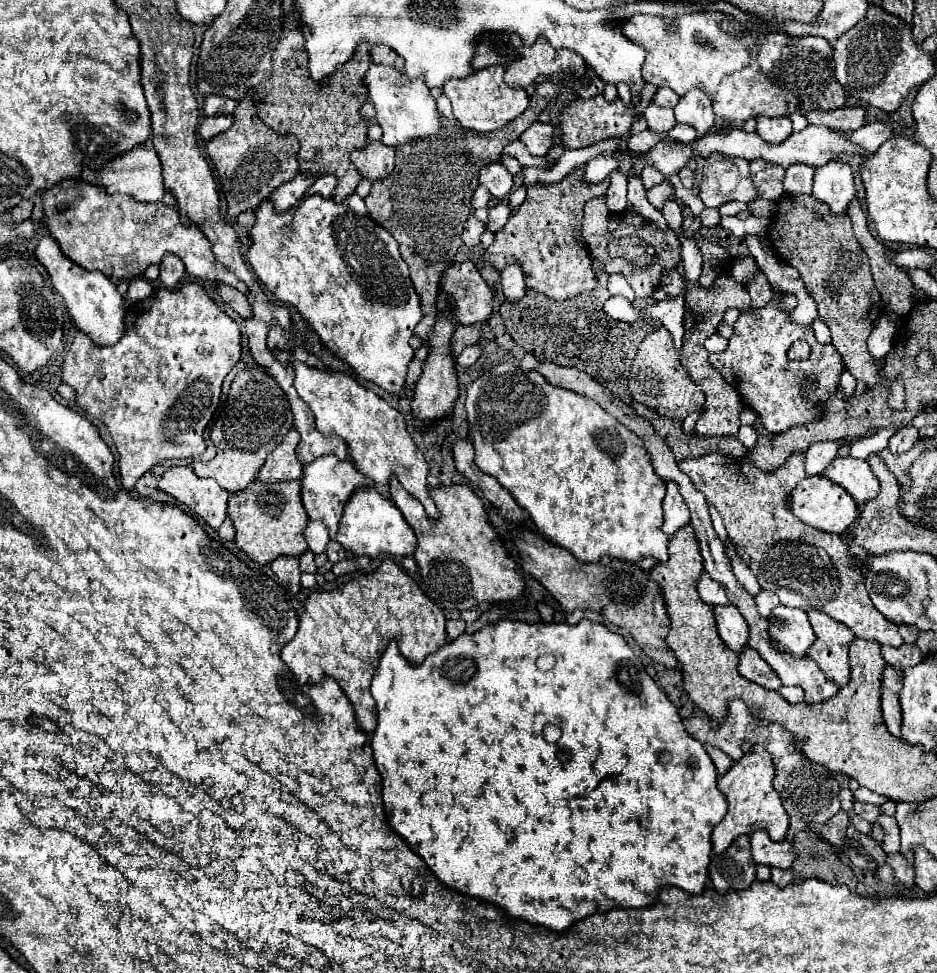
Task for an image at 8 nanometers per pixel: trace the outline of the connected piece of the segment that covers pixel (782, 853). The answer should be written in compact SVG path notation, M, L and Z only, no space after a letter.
M757 830L751 834L751 854L757 864L775 868L791 868L795 860L793 844L787 840L773 842L765 830Z

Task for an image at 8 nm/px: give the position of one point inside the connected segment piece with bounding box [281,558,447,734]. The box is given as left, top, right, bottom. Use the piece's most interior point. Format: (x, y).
(342, 634)

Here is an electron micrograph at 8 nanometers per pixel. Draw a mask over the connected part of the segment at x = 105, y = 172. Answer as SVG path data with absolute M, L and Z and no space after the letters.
M137 146L129 154L123 154L121 158L115 158L113 162L105 164L105 168L101 172L85 168L81 178L87 180L87 182L105 186L105 190L109 194L127 194L127 196L143 200L143 202L159 202L165 196L162 164L155 148L147 148L147 146Z

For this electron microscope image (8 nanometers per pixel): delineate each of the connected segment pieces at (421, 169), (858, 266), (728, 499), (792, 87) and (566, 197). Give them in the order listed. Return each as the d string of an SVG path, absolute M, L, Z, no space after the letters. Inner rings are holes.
M585 68L589 78L587 86L573 80L571 72L553 74L547 78L547 82L537 86L535 94L529 100L529 108L519 118L495 132L463 132L461 126L455 126L443 116L443 128L433 138L395 146L393 174L389 174L389 178L385 178L383 182L373 184L369 196L365 198L365 204L371 220L391 232L391 236L399 242L401 258L409 266L409 276L417 294L421 296L421 304L425 310L435 306L441 274L451 264L457 248L461 246L461 230L467 216L471 214L471 196L477 188L477 174L481 166L497 162L505 144L517 140L551 102L559 100L559 88L569 88L575 96L583 100L603 94L605 82L597 78L593 68Z
M785 194L777 204L769 238L773 252L785 258L785 264L799 270L807 292L817 302L821 320L831 330L831 344L843 356L853 378L861 380L867 390L881 386L885 382L885 374L867 350L867 336L873 330L873 322L883 312L883 302L871 278L869 258L851 230L849 216L837 218L835 214L829 214L829 208L821 206L821 202L813 196Z
M719 452L687 458L677 462L677 466L693 480L697 490L705 494L707 504L717 508L727 534L735 544L737 556L755 574L759 586L775 592L783 606L801 608L805 612L819 610L865 640L875 640L893 648L903 644L897 624L877 612L869 600L863 582L863 568L851 562L841 536L813 530L789 514L789 490L807 476L805 452L791 454L783 466L771 472L759 470L747 456L733 458Z
M697 12L697 14L687 14L687 16L681 16L677 20L677 32L675 34L667 34L665 32L665 20L663 18L657 18L657 16L643 16L643 14L637 14L633 18L629 18L627 22L621 24L621 32L635 44L643 46L647 50L647 58L645 58L645 64L643 64L643 80L655 84L655 86L667 86L671 88L673 92L677 92L679 96L683 96L685 92L689 92L691 88L697 88L701 92L705 92L711 102L713 102L713 110L719 118L723 120L729 120L731 124L741 124L741 122L747 122L749 118L759 118L759 116L789 116L791 112L799 112L799 114L807 114L809 110L835 110L835 108L843 108L845 106L845 90L841 88L841 84L837 82L837 78L833 76L833 48L829 42L825 42L823 38L813 38L813 36L807 36L807 38L789 38L781 32L771 32L771 30L765 30L765 26L749 26L747 32L741 36L741 38L733 38L729 34L725 34L721 28L719 28L719 22L721 22L721 14L719 12Z
M585 166L573 170L557 184L527 186L525 202L517 212L511 214L509 222L499 232L495 232L495 242L487 248L487 258L499 272L513 260L521 265L523 262L527 286L547 294L551 300L567 300L575 294L593 290L597 284L597 278L591 270L587 242L581 236L583 206L587 200L605 194L609 182L605 180L599 184L591 184L583 178L583 174ZM551 254L553 260L547 260L547 256Z

